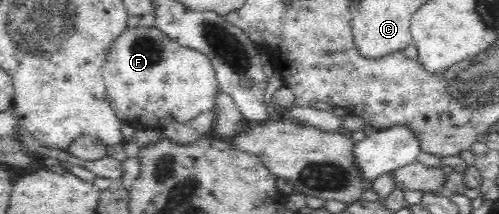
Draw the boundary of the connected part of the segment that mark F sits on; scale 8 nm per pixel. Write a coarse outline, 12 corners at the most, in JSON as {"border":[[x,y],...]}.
{"border":[[156,26],[106,52],[109,106],[137,130],[214,111],[210,58]]}

